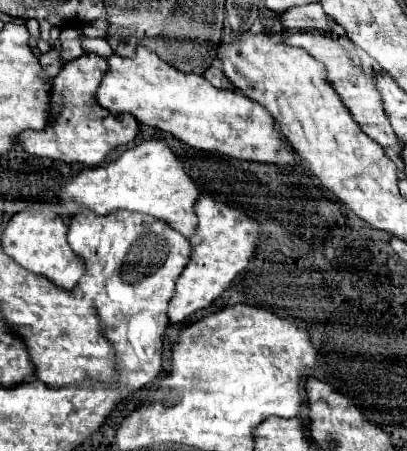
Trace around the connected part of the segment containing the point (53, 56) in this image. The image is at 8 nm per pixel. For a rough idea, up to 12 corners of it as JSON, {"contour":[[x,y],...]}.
{"contour":[[61,45],[39,57],[49,77],[63,69]]}

